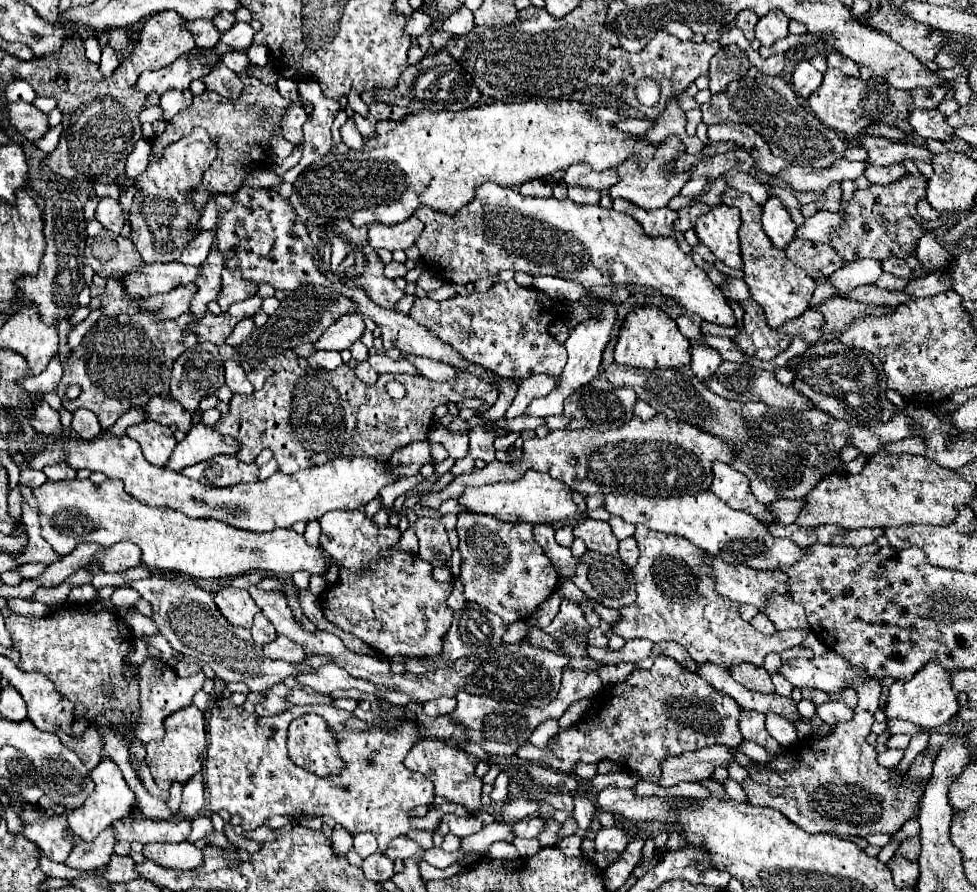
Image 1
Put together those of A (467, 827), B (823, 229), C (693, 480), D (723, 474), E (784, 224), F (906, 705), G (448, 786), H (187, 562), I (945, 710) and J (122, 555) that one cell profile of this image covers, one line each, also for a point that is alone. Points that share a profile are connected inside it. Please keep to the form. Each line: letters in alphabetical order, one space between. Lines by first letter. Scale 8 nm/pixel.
A
B
C
D
E
F I
G
H
J

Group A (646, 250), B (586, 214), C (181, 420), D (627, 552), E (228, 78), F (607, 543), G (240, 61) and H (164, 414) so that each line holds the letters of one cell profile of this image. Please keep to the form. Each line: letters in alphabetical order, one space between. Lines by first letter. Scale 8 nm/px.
A B
C H
D
E
F
G

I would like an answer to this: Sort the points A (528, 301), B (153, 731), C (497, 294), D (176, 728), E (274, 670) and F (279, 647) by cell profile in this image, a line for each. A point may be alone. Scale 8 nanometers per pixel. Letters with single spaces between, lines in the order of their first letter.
A C
B
D
E
F

